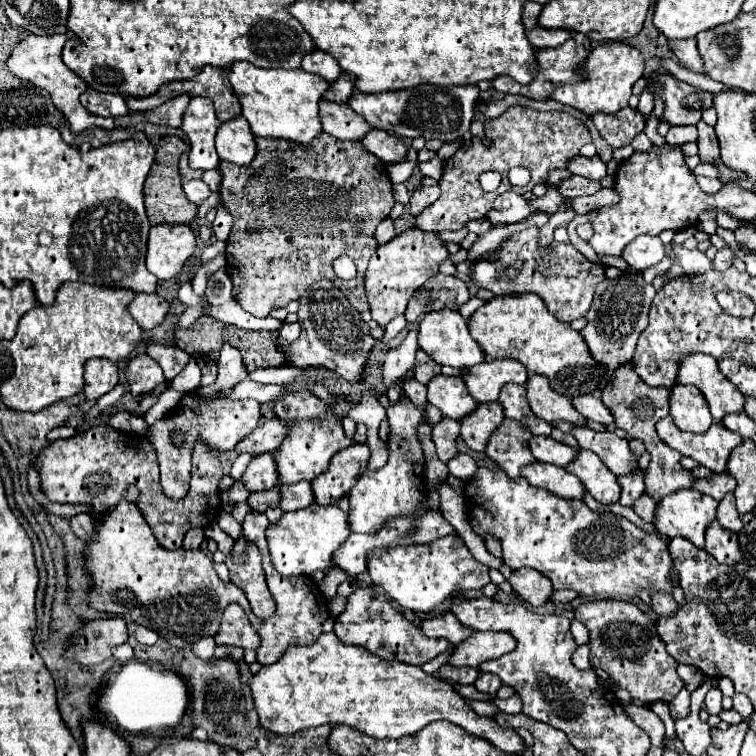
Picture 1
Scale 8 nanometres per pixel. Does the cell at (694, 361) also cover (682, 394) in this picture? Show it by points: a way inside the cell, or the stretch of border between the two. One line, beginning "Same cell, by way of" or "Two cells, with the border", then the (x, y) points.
Two cells, with the border (677, 384), (698, 387), (701, 394), (708, 401), (710, 413), (715, 422)

